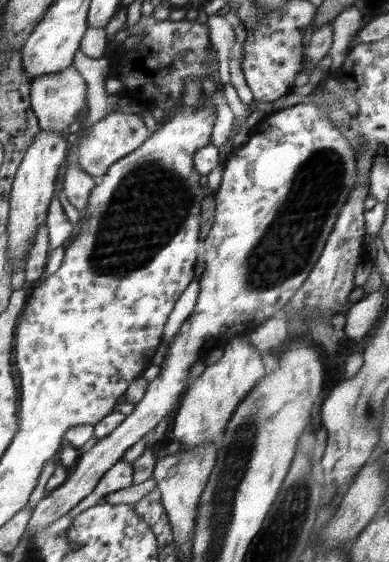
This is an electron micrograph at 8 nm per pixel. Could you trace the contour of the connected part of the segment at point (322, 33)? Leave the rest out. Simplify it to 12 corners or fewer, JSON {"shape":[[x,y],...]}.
{"shape":[[333,26],[314,31],[294,87],[308,84],[312,68],[329,55]]}

